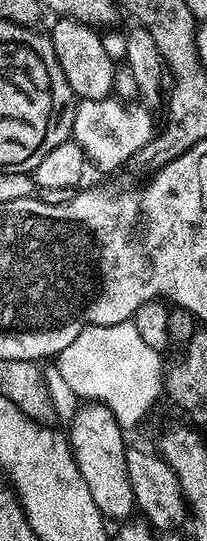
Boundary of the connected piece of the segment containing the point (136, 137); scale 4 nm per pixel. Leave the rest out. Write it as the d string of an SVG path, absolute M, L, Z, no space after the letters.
M117 97L84 99L74 108L73 142L80 145L87 160L102 171L112 171L125 159L141 152L142 146L156 134L154 119L138 101L123 101Z

